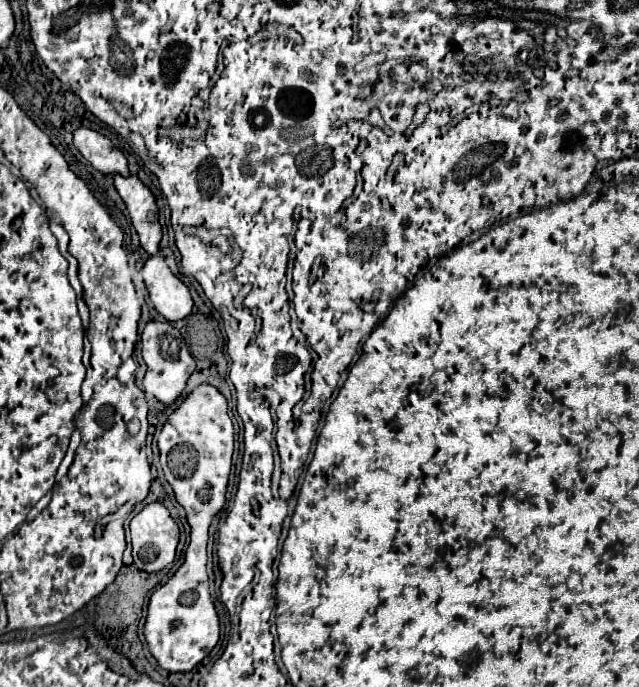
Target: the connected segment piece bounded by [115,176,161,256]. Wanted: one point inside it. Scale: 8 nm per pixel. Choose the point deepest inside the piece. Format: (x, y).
(140, 202)

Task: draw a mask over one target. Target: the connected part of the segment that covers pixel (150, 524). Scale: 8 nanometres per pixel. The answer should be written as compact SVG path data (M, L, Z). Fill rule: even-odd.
M147 504L129 524L131 530L131 544L133 544L133 562L139 570L143 572L159 572L163 570L167 564L173 562L175 558L175 550L179 544L179 526L173 522L173 518L169 516L169 510L159 504Z

